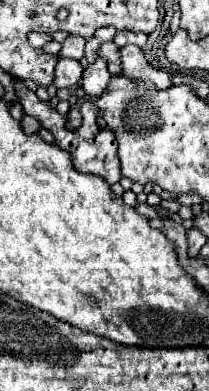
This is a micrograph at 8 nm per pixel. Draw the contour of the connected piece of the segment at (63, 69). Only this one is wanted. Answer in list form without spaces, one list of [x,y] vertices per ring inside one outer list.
[[[59,59],[57,67],[55,67],[53,85],[57,89],[77,87],[79,81],[81,81],[81,73],[83,73],[83,67],[81,67],[79,61],[75,61],[75,59]]]

